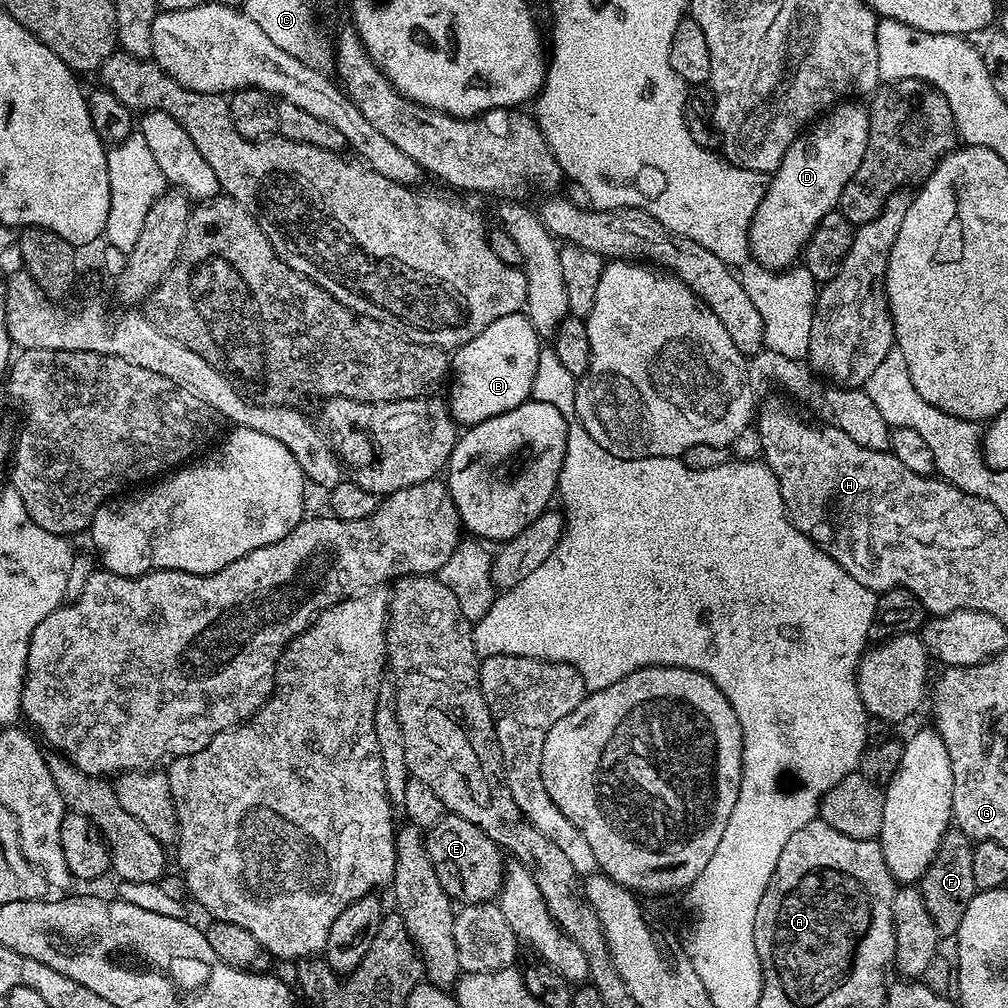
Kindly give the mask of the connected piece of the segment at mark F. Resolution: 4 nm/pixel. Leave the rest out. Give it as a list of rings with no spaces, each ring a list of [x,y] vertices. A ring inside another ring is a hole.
[[[949,830],[938,846],[926,874],[918,882],[926,910],[930,910],[930,918],[934,918],[934,926],[941,938],[955,937],[958,926],[962,926],[966,906],[970,906],[970,898],[977,894],[973,877],[973,847],[973,841],[969,840],[966,833]]]

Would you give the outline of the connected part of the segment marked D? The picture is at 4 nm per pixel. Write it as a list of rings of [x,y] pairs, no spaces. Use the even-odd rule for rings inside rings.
[[[841,102],[823,113],[811,127],[800,133],[790,150],[786,150],[778,170],[771,173],[762,202],[748,227],[748,248],[752,252],[752,259],[764,268],[783,270],[793,267],[801,259],[810,234],[814,234],[825,214],[839,205],[846,182],[850,182],[850,178],[854,178],[854,170],[862,166],[870,138],[870,118],[868,108],[860,104],[863,103]]]

